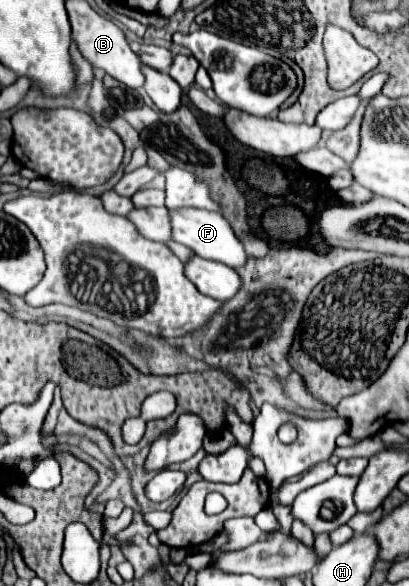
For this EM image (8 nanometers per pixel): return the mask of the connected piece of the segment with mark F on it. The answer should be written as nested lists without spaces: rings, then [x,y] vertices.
[[[176,208],[176,210],[168,210],[168,214],[172,216],[172,240],[188,246],[198,256],[222,262],[230,268],[236,268],[248,260],[244,246],[240,244],[240,240],[236,238],[230,224],[222,218],[220,212],[202,210],[202,208]]]

